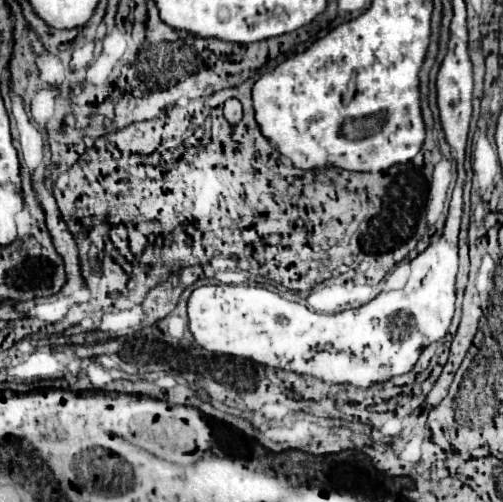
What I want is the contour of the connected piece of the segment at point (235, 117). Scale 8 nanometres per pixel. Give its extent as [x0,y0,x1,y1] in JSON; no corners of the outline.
[223,99,243,125]

